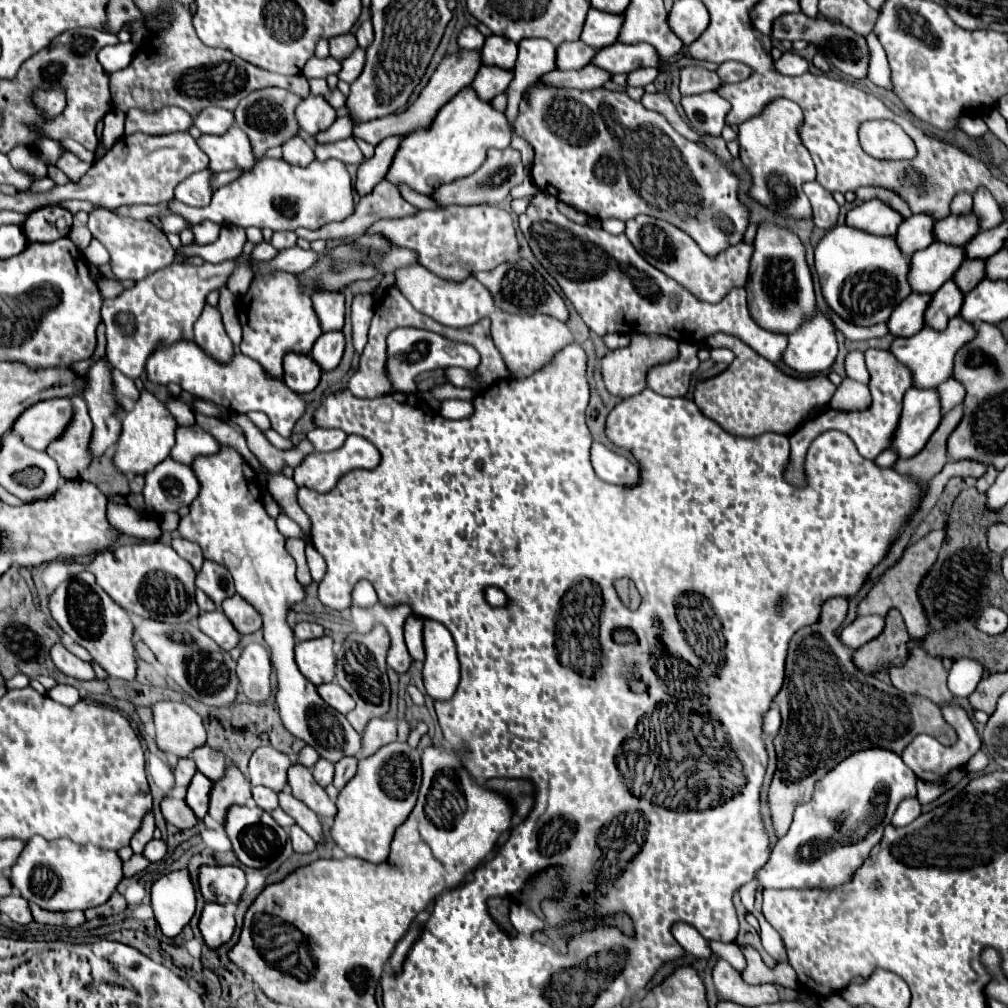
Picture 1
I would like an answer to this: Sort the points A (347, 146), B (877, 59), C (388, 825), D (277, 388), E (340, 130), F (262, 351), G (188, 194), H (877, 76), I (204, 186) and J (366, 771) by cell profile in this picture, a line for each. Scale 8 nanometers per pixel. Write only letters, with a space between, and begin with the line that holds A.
A
B H
C J
D
E
F
G I

